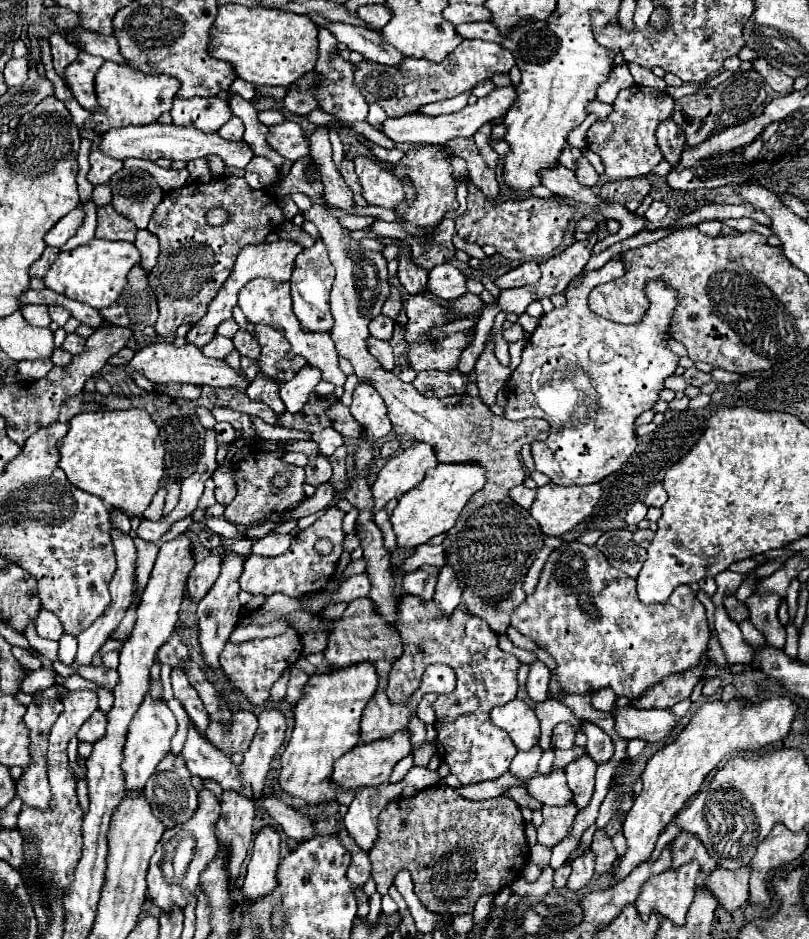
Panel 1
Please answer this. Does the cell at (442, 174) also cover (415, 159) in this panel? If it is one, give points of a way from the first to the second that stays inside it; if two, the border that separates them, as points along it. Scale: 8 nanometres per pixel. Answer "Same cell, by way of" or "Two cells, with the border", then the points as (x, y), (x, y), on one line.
Same cell, by way of (429, 164)

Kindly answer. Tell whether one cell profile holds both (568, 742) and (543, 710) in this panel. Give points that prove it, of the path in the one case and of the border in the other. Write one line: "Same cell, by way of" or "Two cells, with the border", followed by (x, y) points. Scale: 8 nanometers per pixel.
Two cells, with the border (552, 747), (552, 732), (554, 731), (554, 728), (558, 724), (561, 724), (562, 722), (570, 723), (574, 727), (574, 730), (576, 730), (575, 745)

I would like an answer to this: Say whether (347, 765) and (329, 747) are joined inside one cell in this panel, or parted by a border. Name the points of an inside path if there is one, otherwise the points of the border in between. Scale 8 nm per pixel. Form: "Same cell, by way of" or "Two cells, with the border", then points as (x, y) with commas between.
Two cells, with the border (356, 792), (344, 792), (331, 779), (331, 775), (335, 763), (344, 754), (352, 750), (354, 746), (361, 743)

